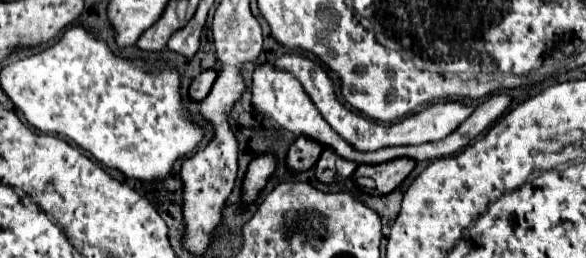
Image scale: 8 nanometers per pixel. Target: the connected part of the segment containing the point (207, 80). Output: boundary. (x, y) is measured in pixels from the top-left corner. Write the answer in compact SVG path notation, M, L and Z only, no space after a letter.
M204 70L202 74L198 74L190 84L190 90L188 90L190 98L196 100L196 102L204 100L210 94L210 88L212 88L214 80L216 80L216 72L214 70Z

